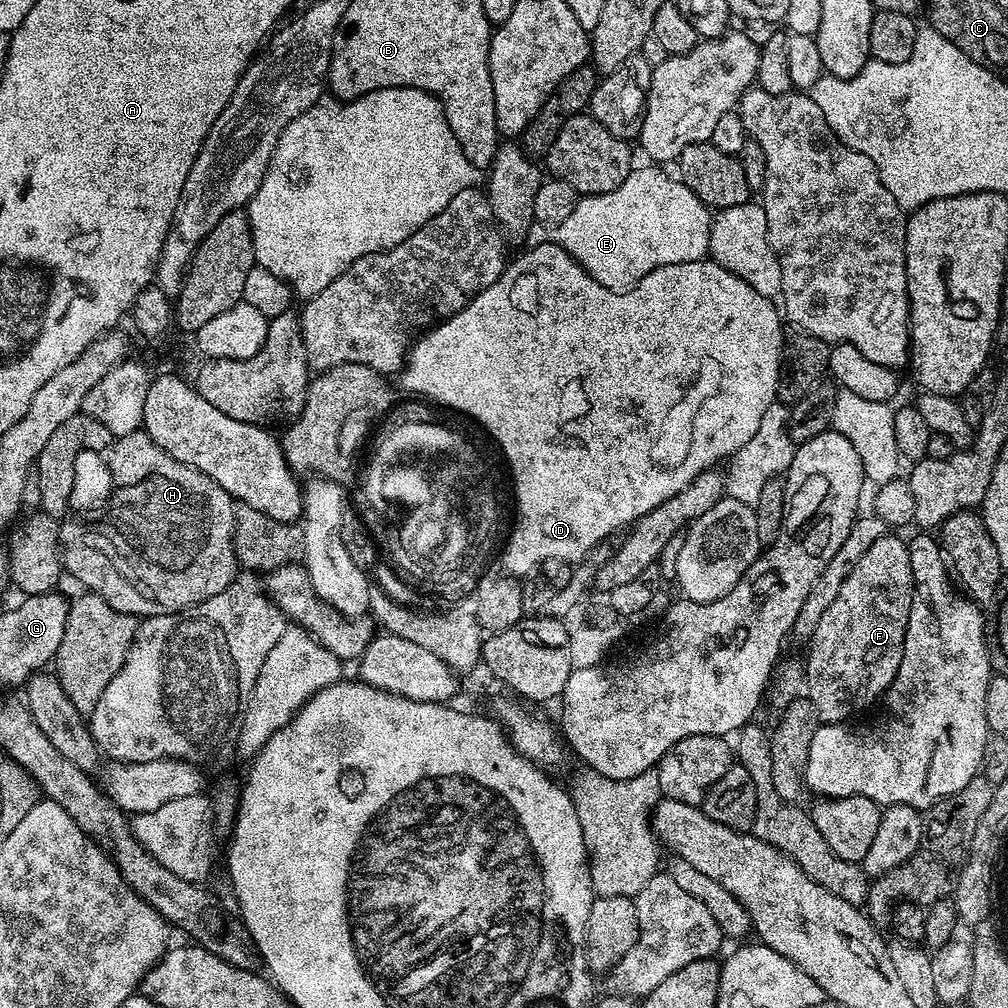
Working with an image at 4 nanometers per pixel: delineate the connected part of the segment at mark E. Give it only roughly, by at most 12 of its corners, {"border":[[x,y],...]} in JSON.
{"border":[[637,167],[547,239],[602,286],[709,255],[713,213]]}

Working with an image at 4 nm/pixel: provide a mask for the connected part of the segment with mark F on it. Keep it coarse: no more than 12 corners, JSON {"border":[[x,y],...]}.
{"border":[[872,541],[807,641],[806,699],[839,724],[902,666],[908,545]]}

